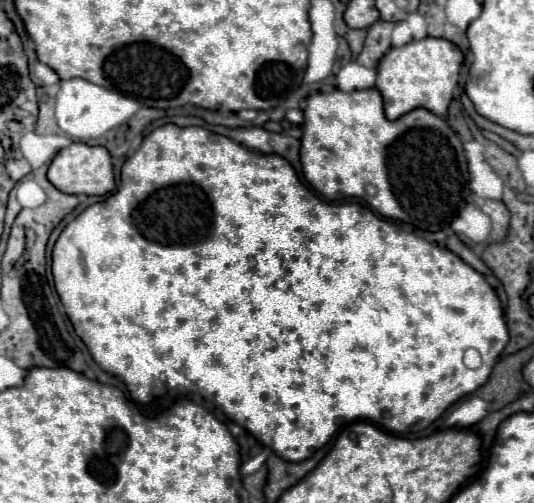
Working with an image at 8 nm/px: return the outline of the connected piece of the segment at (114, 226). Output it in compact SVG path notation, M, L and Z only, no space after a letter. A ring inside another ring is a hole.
M164 124L150 132L142 146L124 162L120 188L104 202L88 206L62 230L52 250L52 276L76 334L104 372L124 380L136 404L156 408L170 404L180 394L200 394L288 462L302 462L320 450L336 434L336 420L368 420L388 432L418 432L428 428L450 404L464 394L472 394L488 380L508 342L500 300L484 276L454 252L448 248L442 250L412 232L404 232L364 204L324 202L298 180L294 168L282 156L250 150L202 126L180 128ZM468 348L476 348L482 354L482 366L476 370L466 368L462 362Z

